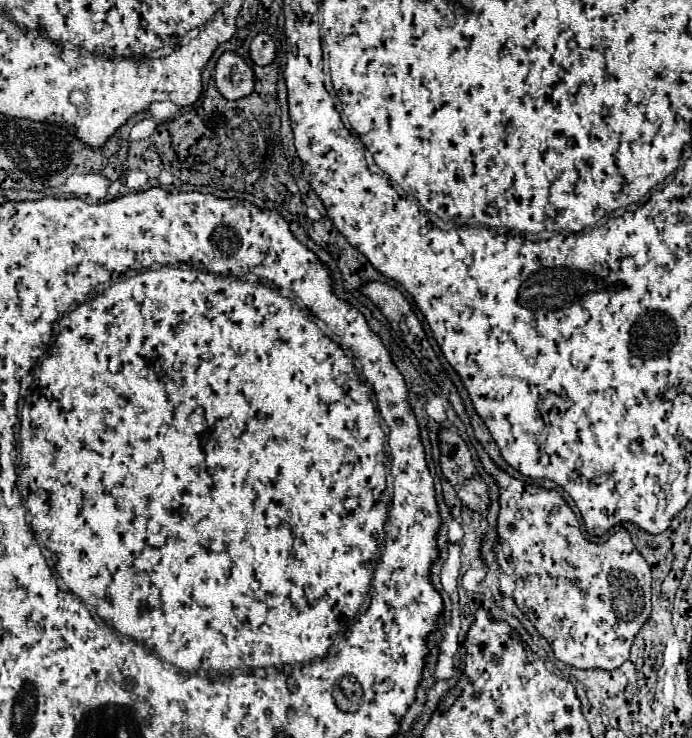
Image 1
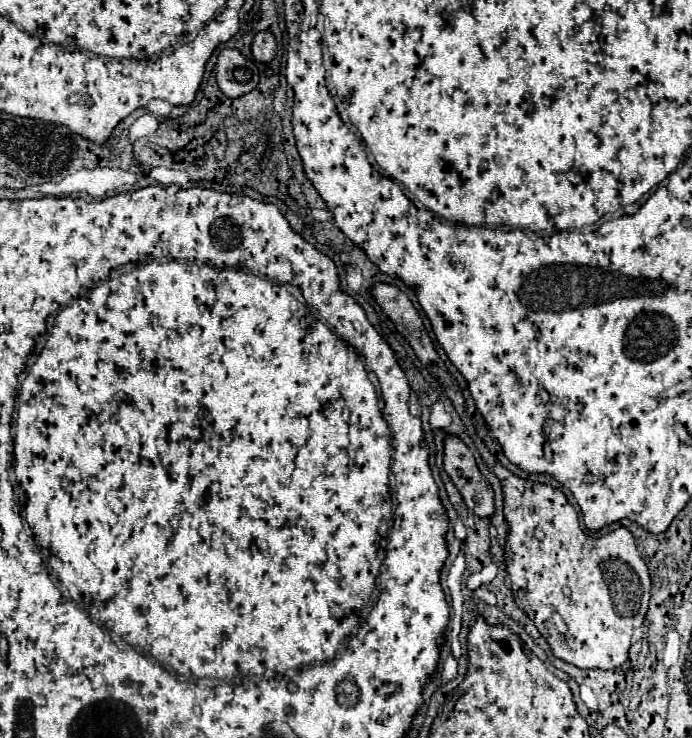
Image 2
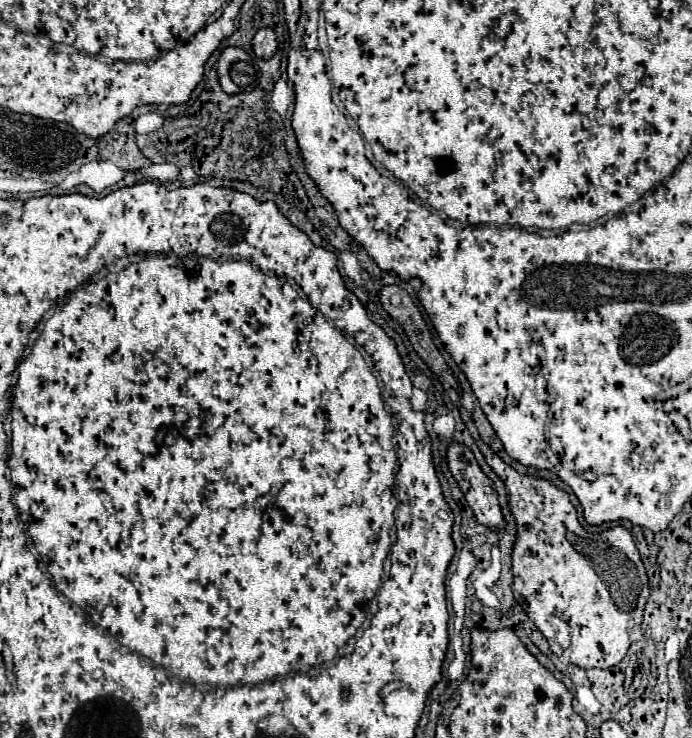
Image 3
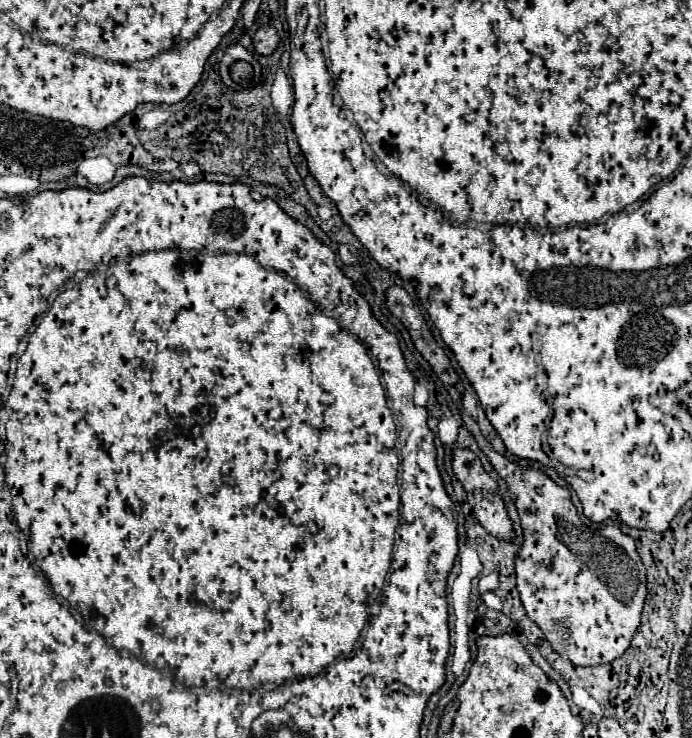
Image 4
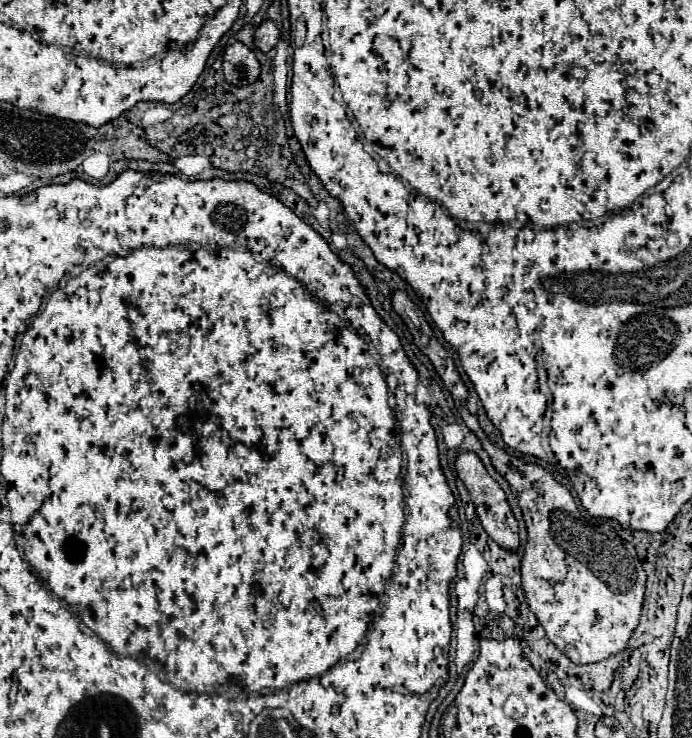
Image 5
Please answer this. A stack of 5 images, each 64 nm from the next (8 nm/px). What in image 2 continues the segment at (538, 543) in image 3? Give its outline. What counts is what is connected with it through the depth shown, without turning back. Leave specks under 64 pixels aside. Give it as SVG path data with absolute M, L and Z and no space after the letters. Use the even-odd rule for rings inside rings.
M470 420L464 422L486 466L502 482L504 514L506 520L510 522L510 534L506 544L506 568L512 580L512 592L516 604L524 610L524 614L536 624L540 634L548 640L556 658L562 658L578 668L610 670L622 666L628 658L632 630L636 626L642 626L650 600L650 574L636 548L634 536L624 526L616 528L610 534L604 534L602 538L592 538L584 534L578 524L574 506L566 500L566 496L560 490L548 484L514 476L494 458L494 454L488 452L484 442L476 436L472 422Z

